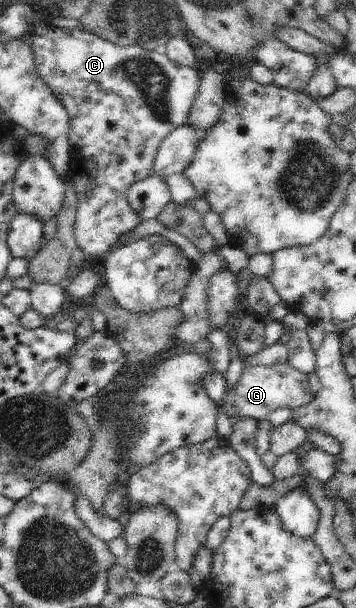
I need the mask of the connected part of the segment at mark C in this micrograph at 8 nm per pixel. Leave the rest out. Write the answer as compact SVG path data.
M47 21L36 22L29 34L29 45L35 56L35 65L40 78L52 89L52 92L59 98L62 106L67 110L69 116L69 145L70 145L70 164L72 170L69 173L69 180L82 180L86 184L86 190L78 192L78 210L75 216L74 238L75 245L83 250L89 257L103 258L111 250L111 246L119 239L121 235L132 230L141 223L135 210L132 210L128 200L129 188L137 182L150 176L154 159L157 156L157 150L161 142L175 129L185 124L188 118L190 107L198 96L198 89L201 83L202 73L193 67L183 67L169 60L163 51L152 52L144 50L141 46L121 47L106 39L100 38L93 32L86 31L84 28L69 29L65 27L56 27Z

